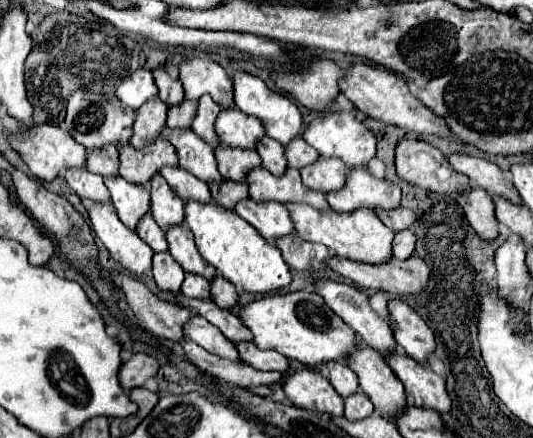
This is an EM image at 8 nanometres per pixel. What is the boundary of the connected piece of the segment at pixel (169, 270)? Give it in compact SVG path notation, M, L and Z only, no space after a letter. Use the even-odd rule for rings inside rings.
M163 252L163 254L153 256L153 278L155 278L159 290L177 294L183 278L185 278L185 272L167 252Z

